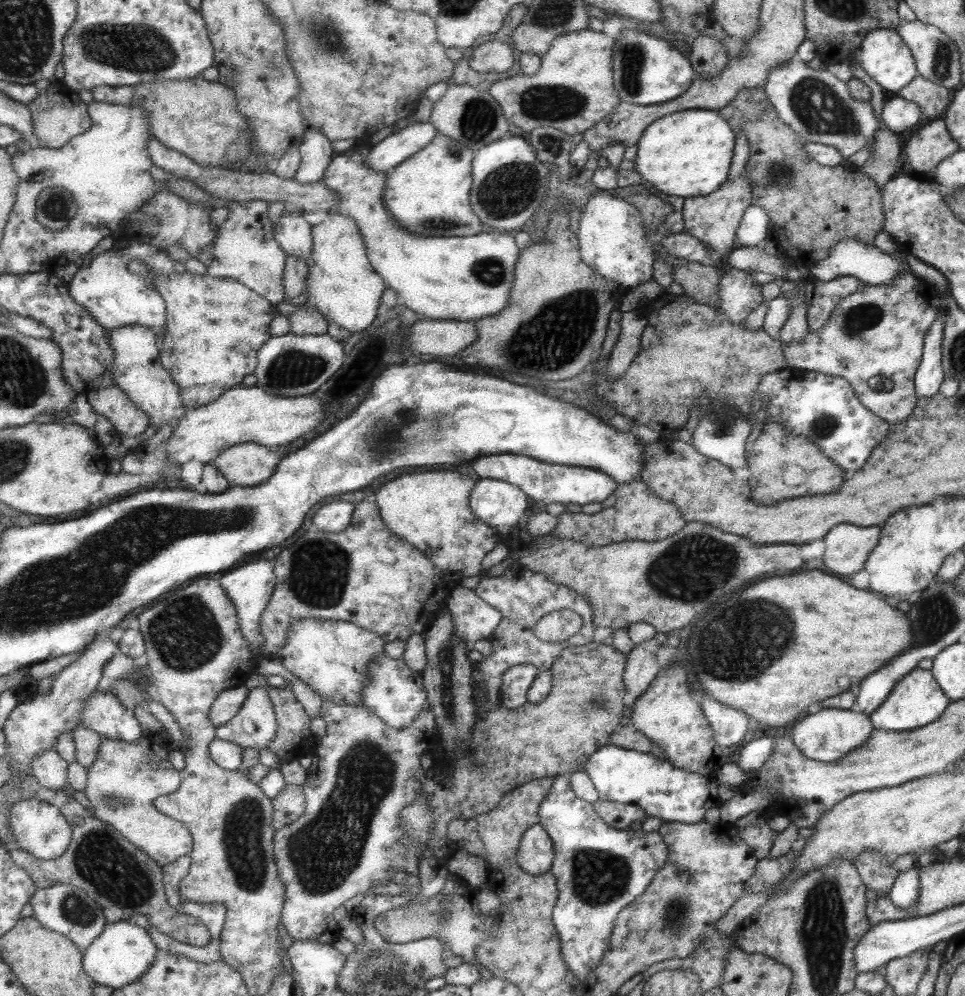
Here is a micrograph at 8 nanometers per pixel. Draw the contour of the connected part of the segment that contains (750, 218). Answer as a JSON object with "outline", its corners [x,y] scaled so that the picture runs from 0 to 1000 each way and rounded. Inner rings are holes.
{"outline":[[[782,205],[774,207],[769,221],[765,225],[763,245],[784,246],[795,237],[795,225],[798,223],[793,212]]]}

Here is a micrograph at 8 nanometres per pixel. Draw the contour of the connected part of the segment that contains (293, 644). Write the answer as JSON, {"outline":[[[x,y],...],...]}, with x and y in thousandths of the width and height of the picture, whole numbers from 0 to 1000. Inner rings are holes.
{"outline":[[[315,620],[307,623],[297,640],[297,648],[291,654],[290,663],[299,675],[326,693],[335,703],[377,709],[376,691],[383,684],[383,667],[399,657],[399,643],[393,637],[360,623],[342,623],[333,620]]]}

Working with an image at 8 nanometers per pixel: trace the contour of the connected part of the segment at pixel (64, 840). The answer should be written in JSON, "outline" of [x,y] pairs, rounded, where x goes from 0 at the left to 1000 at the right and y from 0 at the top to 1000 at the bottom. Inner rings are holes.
{"outline":[[[39,801],[21,802],[12,809],[11,821],[20,849],[38,861],[57,863],[64,860],[77,843],[77,830],[58,807],[55,808]]]}

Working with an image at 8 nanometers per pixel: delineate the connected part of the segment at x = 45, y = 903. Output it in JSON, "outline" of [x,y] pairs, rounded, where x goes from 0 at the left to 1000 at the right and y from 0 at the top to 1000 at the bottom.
{"outline":[[[72,887],[53,889],[48,893],[39,893],[32,903],[35,920],[51,934],[70,940],[86,956],[113,928],[105,909],[89,894]]]}

